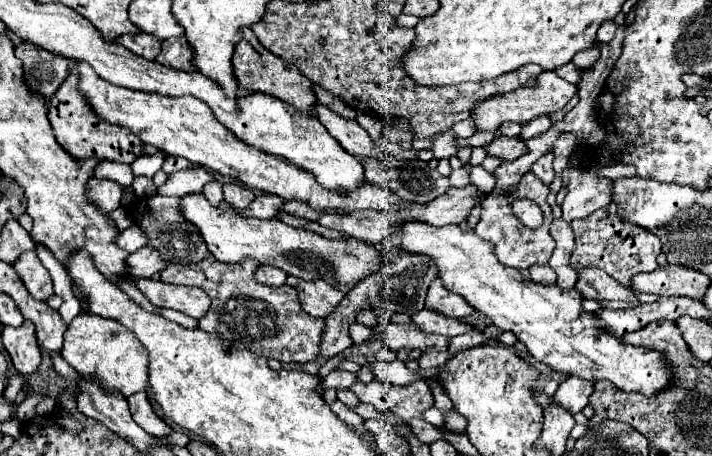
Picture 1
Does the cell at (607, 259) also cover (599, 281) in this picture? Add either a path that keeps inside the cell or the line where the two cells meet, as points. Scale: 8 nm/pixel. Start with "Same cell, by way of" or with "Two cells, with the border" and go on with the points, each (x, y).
Two cells, with the border (584, 268), (602, 269), (603, 271), (606, 271), (610, 276), (612, 276), (614, 280), (617, 280), (623, 287), (631, 287)

